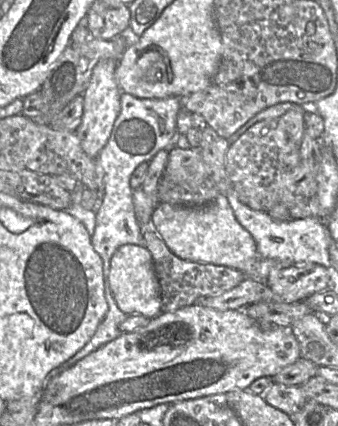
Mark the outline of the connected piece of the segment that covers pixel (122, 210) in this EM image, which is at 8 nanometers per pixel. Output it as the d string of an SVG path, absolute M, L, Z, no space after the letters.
M122 92L121 110L114 123L111 135L107 144L97 157L103 169L103 182L105 193L101 201L98 199L97 210L88 210L82 205L82 192L85 189L83 184L78 184L71 192L71 206L65 210L68 214L79 220L91 236L94 250L103 260L103 276L105 298L108 303L108 311L96 332L87 344L73 355L66 362L49 372L45 381L44 389L48 381L59 375L64 370L73 366L80 359L97 350L106 343L119 337L122 332L119 327L128 317L122 312L110 289L109 272L110 262L116 250L126 244L146 246L144 240L144 229L139 224L133 202L133 189L130 179L135 169L143 162L149 162L160 150L174 148L170 145L177 127L177 116L182 106L178 97L171 96L164 99L137 98L131 94Z

